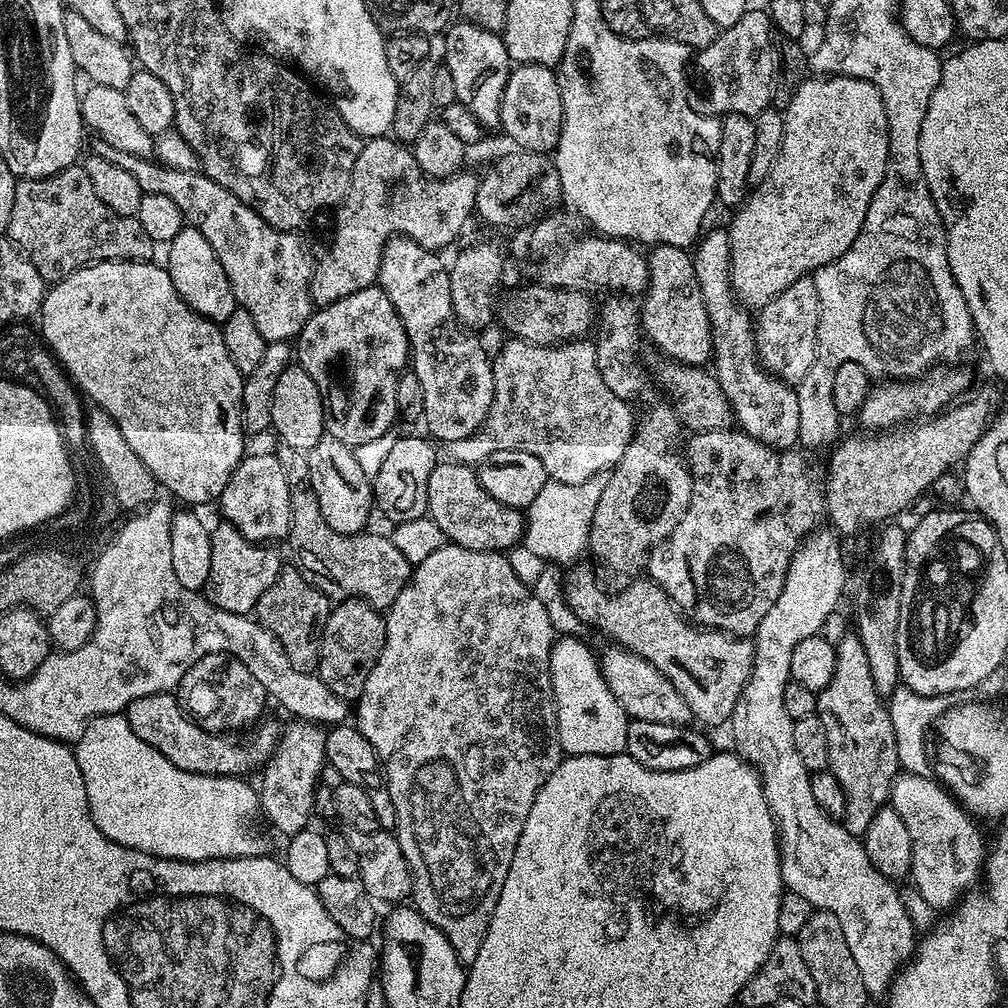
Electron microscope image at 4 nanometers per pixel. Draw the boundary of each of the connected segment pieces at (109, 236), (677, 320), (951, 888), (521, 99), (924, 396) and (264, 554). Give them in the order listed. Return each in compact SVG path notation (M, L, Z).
M83 166L64 168L60 172L55 172L53 176L41 176L38 180L21 179L14 190L14 206L10 210L10 222L8 223L6 236L11 243L15 244L27 256L28 261L36 267L38 274L45 282L61 280L64 276L69 276L71 272L78 271L79 268L85 268L88 264L101 264L104 260L148 262L153 259L152 248L154 249L154 241L150 238L150 234L146 234L146 230L142 230L142 222L138 222L135 216L114 214L114 210L110 210L110 206L106 206L106 202L102 202L102 198L98 198L98 194L94 194L94 190L90 186L90 178L86 178L86 170Z
M657 244L647 253L648 286L642 293L638 307L643 331L665 352L669 361L678 364L704 366L712 359L712 331L694 274L692 252L687 248Z
M901 771L892 784L890 807L906 822L912 847L911 883L922 894L929 906L937 910L948 910L965 895L967 888L977 887L982 876L982 865L986 859L986 842L976 830L977 823L956 802L955 796L935 779L916 776L913 772Z
M522 64L513 67L502 96L500 125L503 132L525 152L551 153L559 140L563 120L560 81L552 68L540 64Z
M960 366L933 367L915 382L889 379L877 384L880 385L877 388L875 385L869 391L858 409L858 421L860 420L861 426L864 427L861 429L864 430L895 430L909 422L934 416L943 412L953 402L959 401L969 391L968 376Z
M220 522L217 528L211 529L211 533L210 578L207 582L207 587L212 588L210 599L222 610L247 616L255 609L258 598L274 586L282 567L280 556L272 549L275 547L247 540L233 524L227 522Z

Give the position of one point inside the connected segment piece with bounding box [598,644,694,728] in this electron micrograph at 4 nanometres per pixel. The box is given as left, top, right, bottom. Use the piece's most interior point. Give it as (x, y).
(645, 694)

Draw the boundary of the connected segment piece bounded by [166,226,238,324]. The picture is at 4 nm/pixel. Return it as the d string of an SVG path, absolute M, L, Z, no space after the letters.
M186 226L169 241L166 251L168 251L166 267L179 296L196 313L222 324L238 305L229 279L226 278L226 272L218 262L217 255L214 254L206 238L203 238L196 228Z

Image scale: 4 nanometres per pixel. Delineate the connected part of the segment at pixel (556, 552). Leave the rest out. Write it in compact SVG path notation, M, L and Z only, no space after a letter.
M604 474L586 478L586 482L577 484L549 479L546 486L542 486L538 498L534 498L534 502L530 502L526 510L526 527L522 544L552 566L554 564L568 566L579 561L583 557L580 555L585 555L594 522L594 509L598 507L607 481L607 475Z

